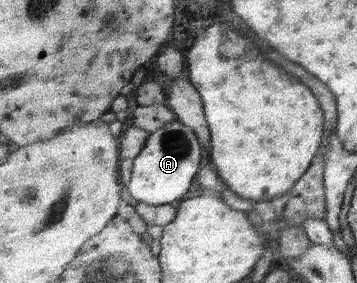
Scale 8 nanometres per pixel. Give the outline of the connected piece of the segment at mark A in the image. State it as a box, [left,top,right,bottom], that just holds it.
[127,120,202,206]

